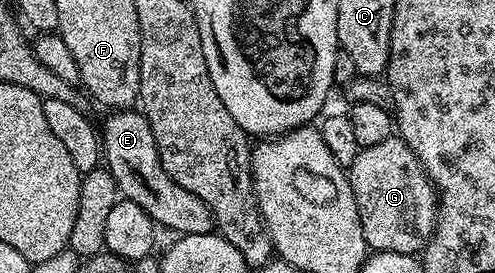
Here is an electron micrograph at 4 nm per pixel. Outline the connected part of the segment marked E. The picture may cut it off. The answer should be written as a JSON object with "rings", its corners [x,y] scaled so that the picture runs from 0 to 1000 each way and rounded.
{"rings":[[[273,396],[234,403],[218,421],[208,462],[204,454],[204,564],[212,582],[214,619],[222,623],[228,659],[240,678],[242,714],[269,733],[269,747],[285,747],[285,762],[293,762],[293,777],[301,777],[301,791],[313,810],[315,832],[356,842],[356,861],[400,864],[432,846],[434,799],[422,777],[414,733],[390,718],[390,703],[374,703],[374,689],[366,689],[366,674],[358,674],[341,645],[341,630],[333,630],[309,513],[309,469],[301,469],[297,429]]]}

